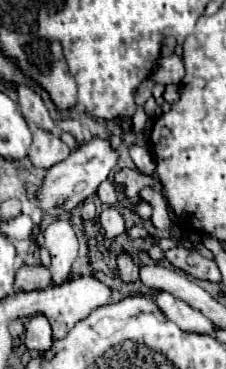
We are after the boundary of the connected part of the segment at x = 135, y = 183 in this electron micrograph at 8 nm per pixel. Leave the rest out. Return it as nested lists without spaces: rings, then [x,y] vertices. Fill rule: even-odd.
[[[120,170],[120,172],[116,174],[116,182],[124,188],[126,196],[128,196],[132,202],[140,202],[138,192],[140,192],[140,188],[144,188],[144,186],[152,186],[152,188],[160,190],[160,186],[156,184],[154,178],[144,176],[144,174],[136,172],[136,170]]]

